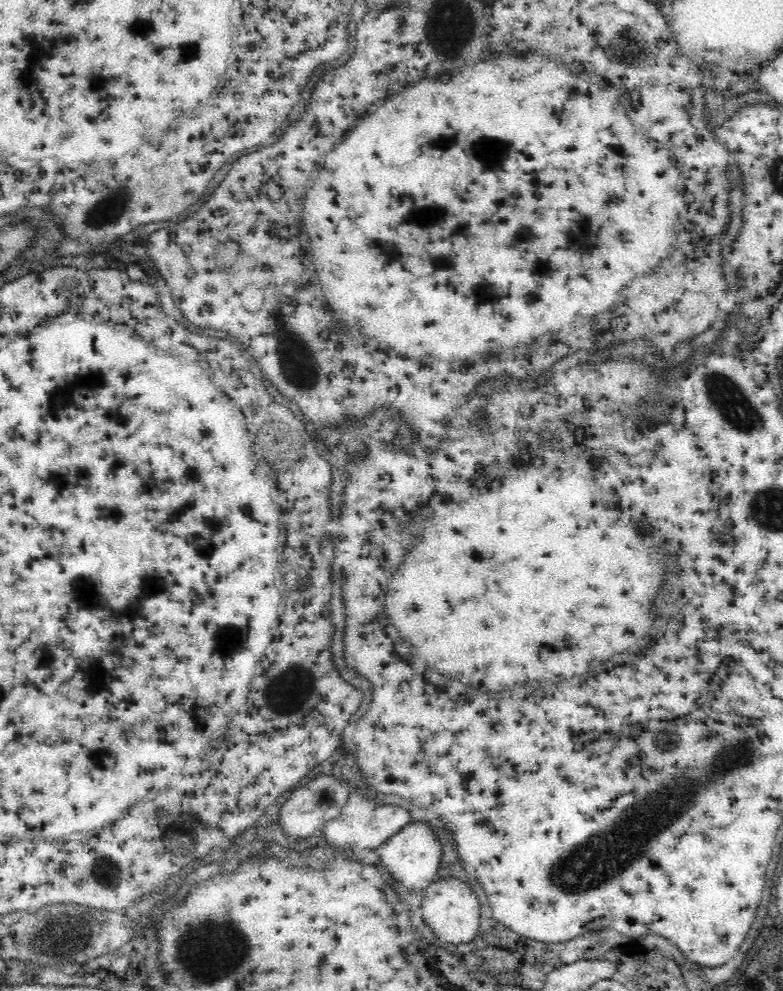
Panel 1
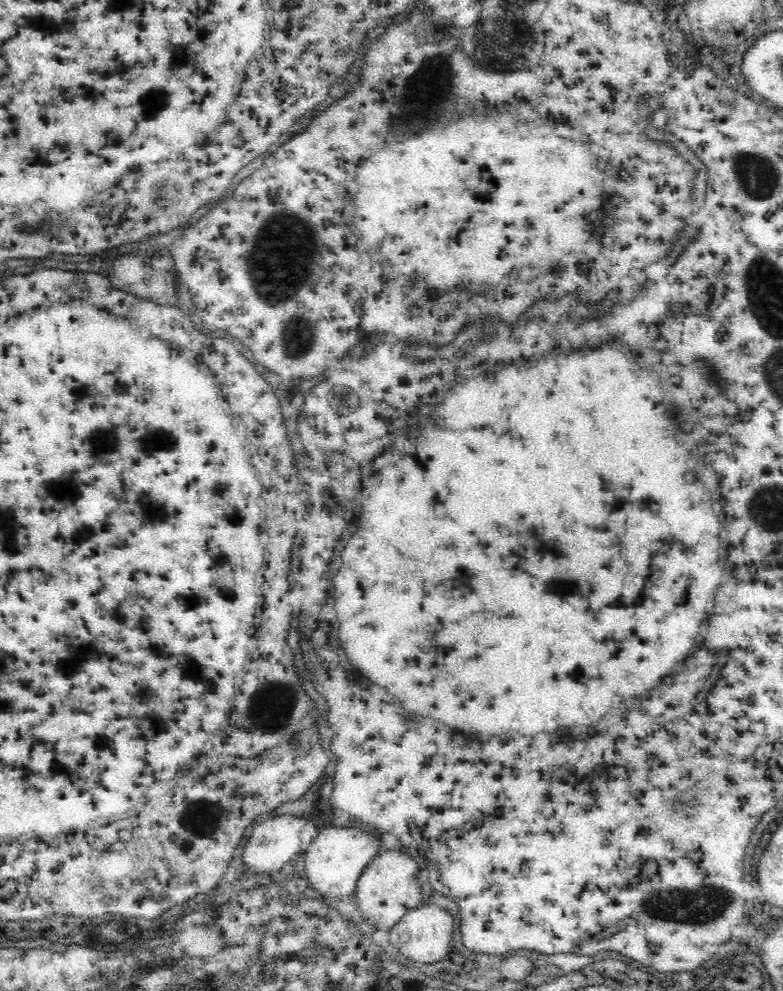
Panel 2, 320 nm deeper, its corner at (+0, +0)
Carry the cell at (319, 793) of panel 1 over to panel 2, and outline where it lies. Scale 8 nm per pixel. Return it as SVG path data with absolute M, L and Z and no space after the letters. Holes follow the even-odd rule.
M276 816L270 818L258 826L254 826L254 832L250 840L242 848L242 863L248 871L256 874L268 874L274 870L284 868L296 854L303 854L314 840L321 828L320 821L307 817Z

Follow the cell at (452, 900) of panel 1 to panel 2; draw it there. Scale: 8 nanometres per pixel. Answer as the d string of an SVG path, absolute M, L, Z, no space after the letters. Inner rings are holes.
M436 904L422 906L408 911L392 928L388 931L388 939L394 948L400 950L408 960L412 962L422 962L422 964L432 964L438 960L444 960L444 956L452 950L450 946L450 936L452 936L452 916L442 910Z

